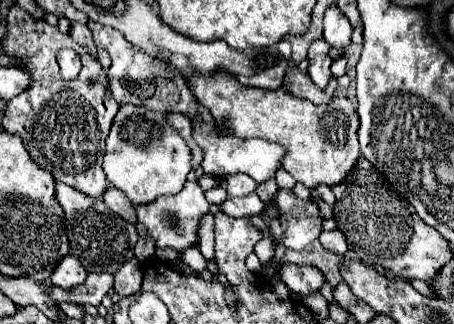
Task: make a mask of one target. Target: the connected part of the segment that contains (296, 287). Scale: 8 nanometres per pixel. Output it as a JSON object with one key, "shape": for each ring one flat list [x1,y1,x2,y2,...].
{"shape":[[283,263,279,267,279,279,299,295,309,295,321,289,321,285,325,283,325,277,317,267,295,263]]}

